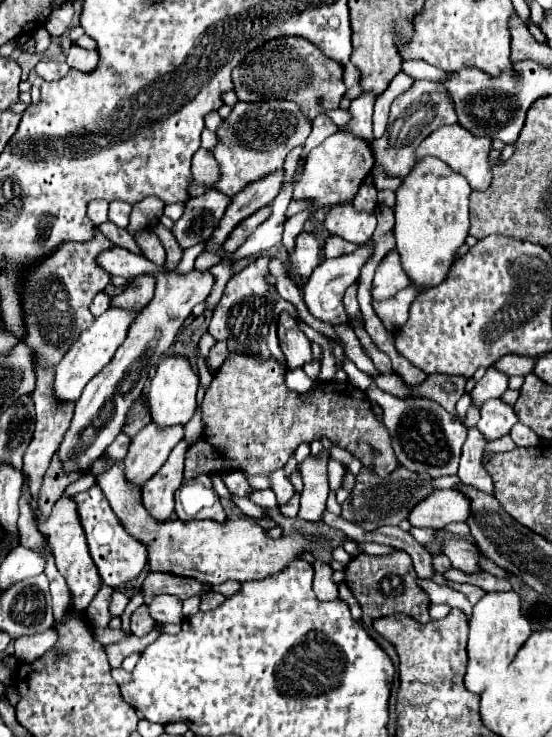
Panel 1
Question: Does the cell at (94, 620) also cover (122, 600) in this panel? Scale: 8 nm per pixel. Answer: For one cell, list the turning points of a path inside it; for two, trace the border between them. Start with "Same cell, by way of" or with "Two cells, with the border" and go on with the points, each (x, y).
Two cells, with the border (112, 616), (109, 608), (110, 599), (113, 595), (114, 589)

